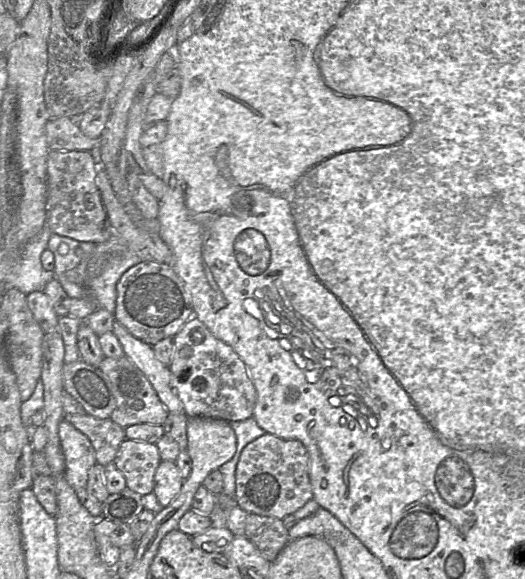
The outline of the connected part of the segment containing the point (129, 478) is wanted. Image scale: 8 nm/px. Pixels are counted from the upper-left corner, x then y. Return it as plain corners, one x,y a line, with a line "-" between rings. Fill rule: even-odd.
130,439
121,443
114,459
127,487
142,496
153,492
154,476
160,462
156,444

